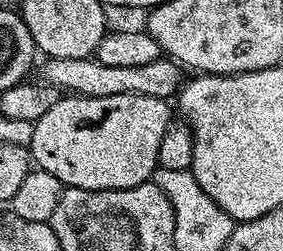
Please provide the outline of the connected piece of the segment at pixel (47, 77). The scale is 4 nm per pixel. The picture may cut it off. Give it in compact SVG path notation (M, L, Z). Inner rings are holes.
M163 56L152 60L152 64L132 64L132 68L117 64L100 64L97 58L46 58L43 61L41 81L80 98L103 98L104 96L124 96L139 94L140 96L156 96L167 100L175 97L176 91L183 85L183 71L179 63Z

